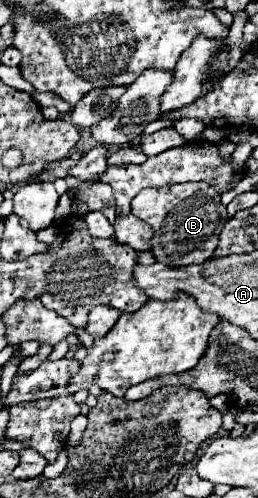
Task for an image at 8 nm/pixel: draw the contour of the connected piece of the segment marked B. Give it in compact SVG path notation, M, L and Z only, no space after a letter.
M204 181L176 183L162 189L154 187L142 189L132 199L132 213L154 230L152 249L150 249L154 259L158 263L174 267L186 267L210 259L218 245L220 229L228 221L226 207L220 201L220 193L212 185L206 185Z

